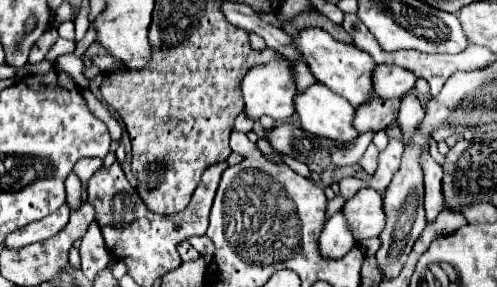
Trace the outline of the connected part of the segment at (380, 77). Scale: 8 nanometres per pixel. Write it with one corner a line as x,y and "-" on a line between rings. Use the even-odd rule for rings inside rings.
379,65
375,69
375,93
387,99
399,99
403,93
409,93
415,87
415,73
397,65

